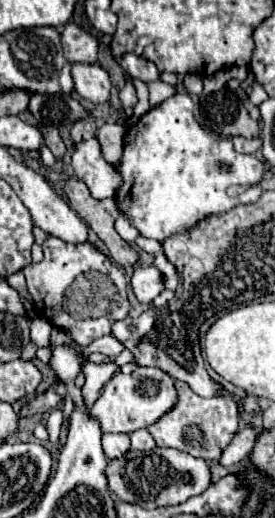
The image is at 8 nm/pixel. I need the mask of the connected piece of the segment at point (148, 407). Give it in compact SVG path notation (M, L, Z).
M138 368L132 374L116 372L112 380L102 388L100 398L88 410L88 414L98 420L102 432L122 432L130 434L140 428L148 428L158 422L176 404L174 380L160 368Z

